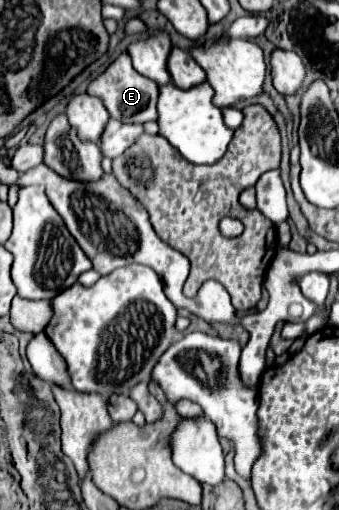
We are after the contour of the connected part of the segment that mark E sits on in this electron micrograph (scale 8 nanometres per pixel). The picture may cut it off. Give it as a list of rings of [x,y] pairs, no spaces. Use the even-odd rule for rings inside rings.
[[[121,52],[107,68],[105,72],[101,72],[95,80],[91,80],[87,92],[91,96],[99,96],[109,112],[111,118],[115,120],[121,120],[121,122],[137,122],[137,124],[143,124],[143,122],[149,122],[149,120],[157,120],[157,110],[155,110],[155,104],[157,104],[157,92],[159,92],[159,86],[155,80],[149,80],[145,76],[141,76],[131,60],[129,60],[129,54],[127,52]]]

